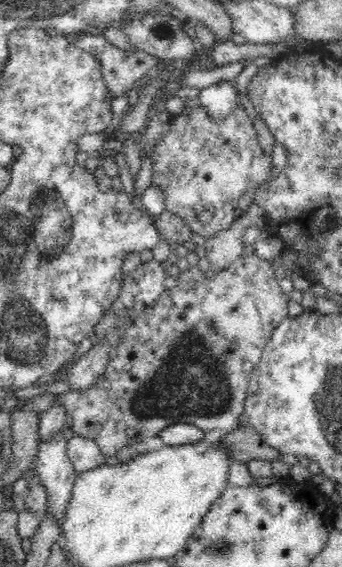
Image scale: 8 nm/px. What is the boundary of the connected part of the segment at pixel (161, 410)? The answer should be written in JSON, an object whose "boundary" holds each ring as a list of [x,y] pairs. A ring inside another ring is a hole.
{"boundary":[[[255,254],[249,256],[239,256],[233,263],[225,269],[217,270],[212,278],[207,278],[205,273],[199,270],[197,266],[189,266],[188,270],[179,273],[177,285],[166,289],[153,305],[147,307],[139,316],[123,331],[123,337],[117,347],[117,355],[113,361],[110,361],[95,385],[91,385],[85,391],[69,391],[61,394],[52,394],[45,391],[42,395],[34,396],[24,405],[24,409],[32,409],[37,413],[45,413],[53,403],[60,403],[66,413],[70,414],[74,434],[81,435],[87,439],[93,440],[106,456],[116,455],[117,451],[126,445],[133,445],[155,437],[162,432],[168,425],[178,423],[189,424],[202,429],[210,434],[228,434],[239,428],[239,417],[244,412],[245,398],[248,392],[249,378],[254,371],[256,364],[261,361],[261,356],[270,333],[283,321],[289,317],[288,301],[289,294],[285,293],[273,276],[273,260],[259,259]]]}

